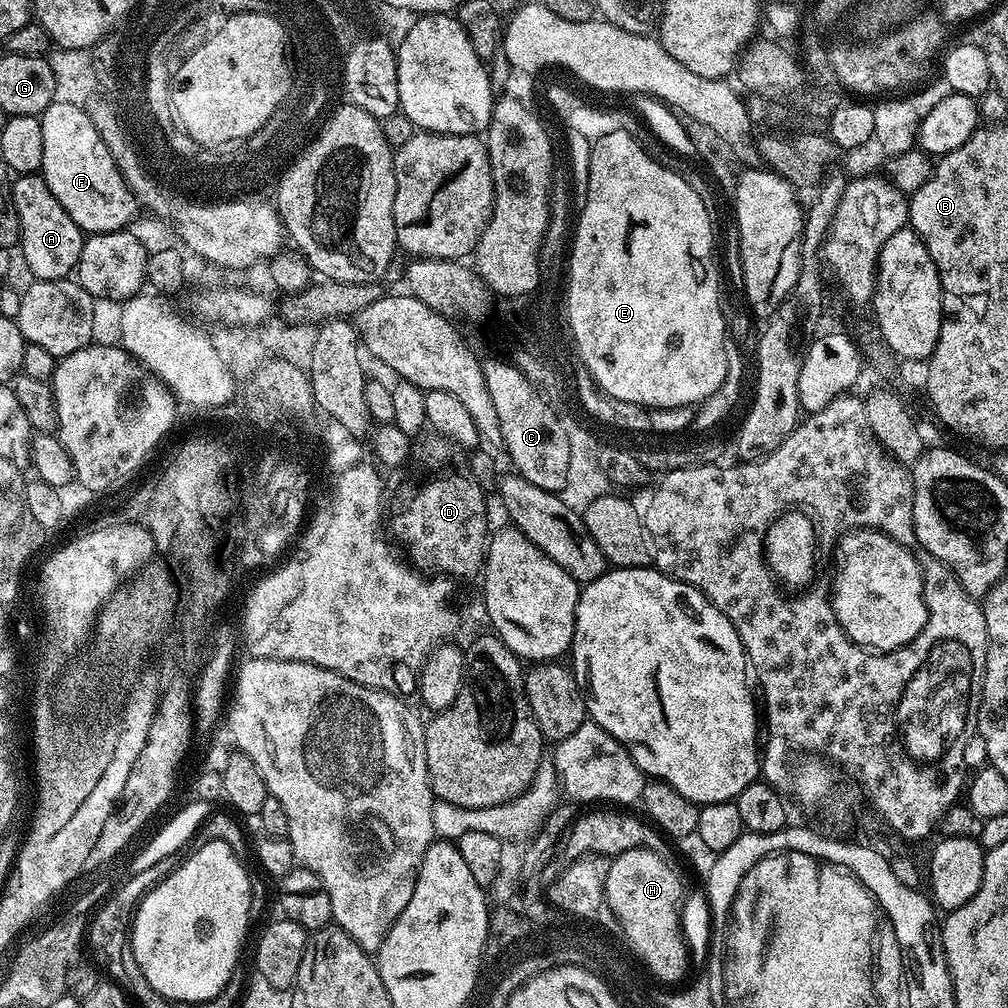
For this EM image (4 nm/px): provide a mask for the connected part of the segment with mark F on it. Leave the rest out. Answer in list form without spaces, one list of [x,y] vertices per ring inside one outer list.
[[[53,100],[39,116],[42,126],[42,166],[46,186],[62,202],[66,214],[85,234],[119,232],[138,216],[136,197],[111,157],[106,143],[83,107]]]

